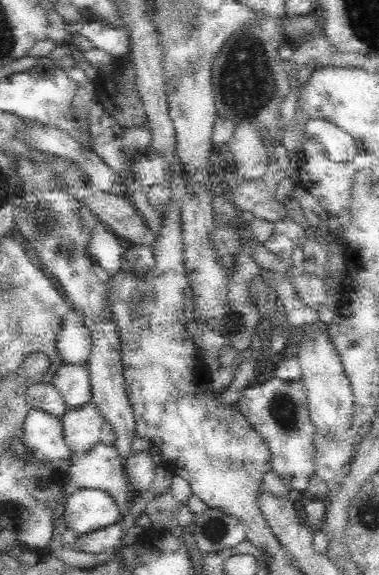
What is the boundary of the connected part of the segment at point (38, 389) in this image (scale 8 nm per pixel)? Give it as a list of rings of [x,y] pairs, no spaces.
[[[40,381],[28,385],[25,397],[30,409],[42,410],[59,419],[68,410],[60,393],[51,383],[45,384]]]

